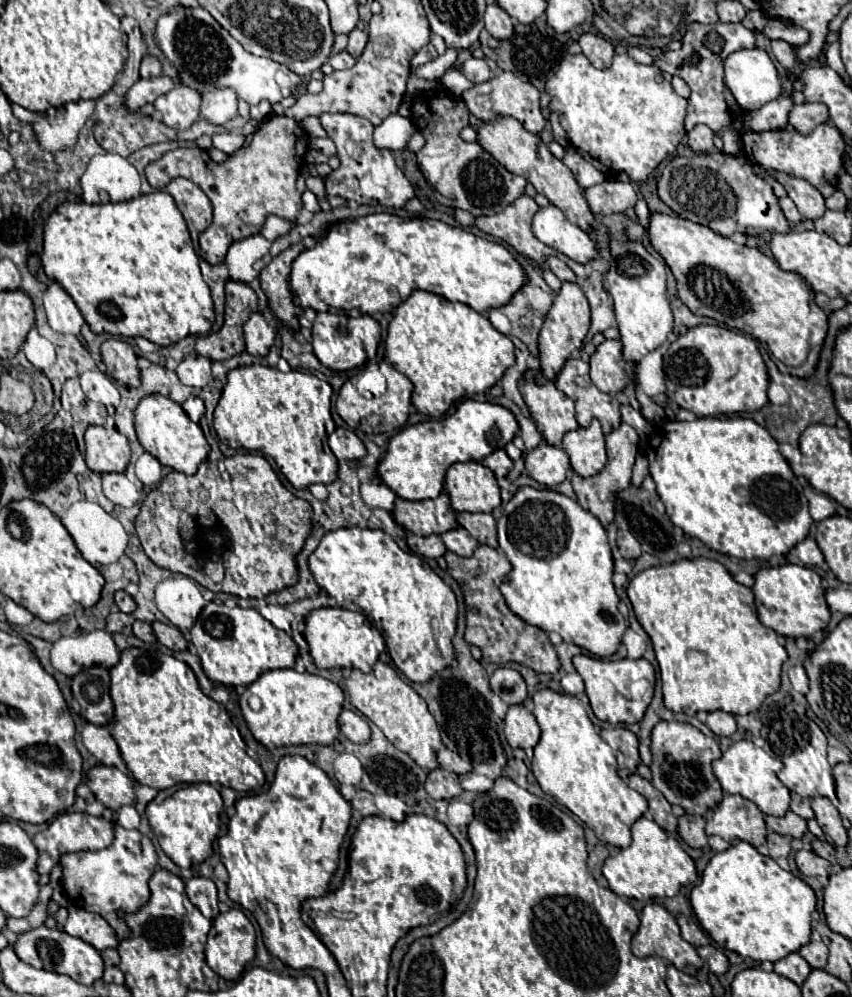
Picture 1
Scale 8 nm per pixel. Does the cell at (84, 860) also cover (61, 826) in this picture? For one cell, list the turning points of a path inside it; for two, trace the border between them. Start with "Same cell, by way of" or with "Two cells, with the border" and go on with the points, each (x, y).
Two cells, with the border (57, 862), (66, 853), (78, 851), (92, 852), (109, 847), (114, 838), (113, 823)

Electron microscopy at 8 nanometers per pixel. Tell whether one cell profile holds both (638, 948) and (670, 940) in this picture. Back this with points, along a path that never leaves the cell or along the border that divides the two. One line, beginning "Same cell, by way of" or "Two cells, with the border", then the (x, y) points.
Same cell, by way of (655, 946)

